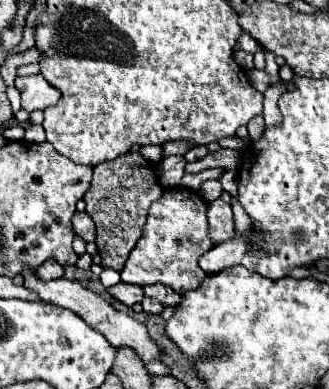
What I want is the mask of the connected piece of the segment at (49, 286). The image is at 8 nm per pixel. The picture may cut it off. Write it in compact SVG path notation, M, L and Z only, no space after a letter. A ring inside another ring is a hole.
M24 268L22 272L24 276L24 286L38 292L38 296L44 300L44 302L50 302L50 304L56 304L56 306L62 306L62 308L68 308L72 310L74 314L78 314L90 328L98 330L100 334L106 336L106 340L112 344L112 346L128 346L132 350L138 352L138 356L144 360L144 362L150 362L150 360L160 360L162 358L162 350L160 346L156 344L156 340L152 340L152 336L148 334L148 328L138 322L136 318L132 318L130 314L126 312L120 312L116 310L110 302L106 302L102 296L90 292L88 288L82 288L78 282L70 282L66 278L58 278L58 280L50 280L50 282L42 282L36 278L36 272L32 268Z

